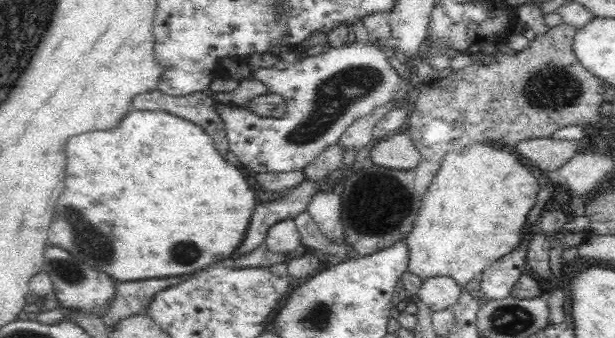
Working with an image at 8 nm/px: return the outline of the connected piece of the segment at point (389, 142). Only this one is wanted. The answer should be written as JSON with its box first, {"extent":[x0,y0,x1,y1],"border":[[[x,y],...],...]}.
{"extent":[370,131,421,170],"border":[[[395,131],[378,140],[370,157],[375,165],[394,170],[411,170],[421,161],[419,150],[407,131]]]}

